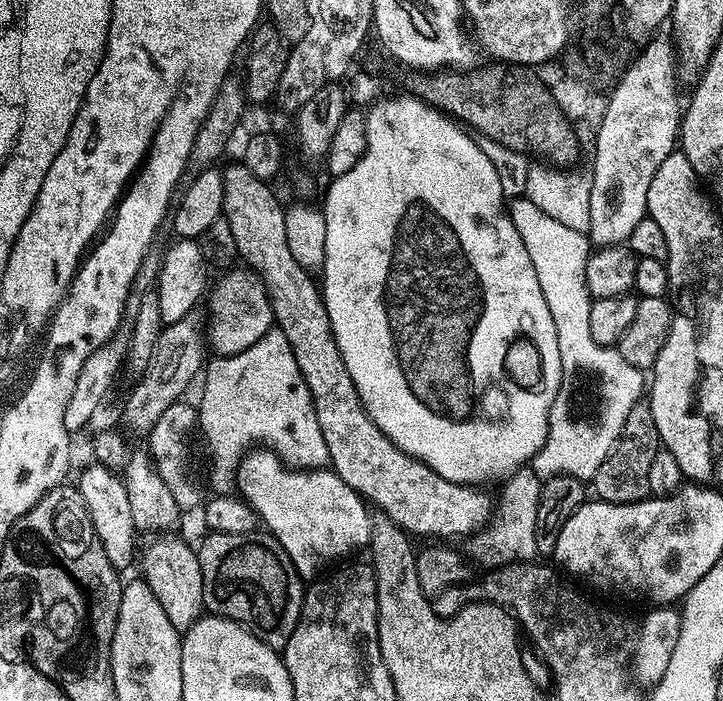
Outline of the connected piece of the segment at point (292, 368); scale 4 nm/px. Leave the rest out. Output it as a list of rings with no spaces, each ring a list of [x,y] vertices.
[[[272,327],[254,342],[254,346],[246,346],[246,350],[238,354],[209,359],[205,372],[207,396],[204,398],[203,418],[207,433],[203,439],[212,447],[212,484],[216,490],[223,489],[220,487],[227,476],[237,475],[241,461],[255,445],[252,444],[255,440],[260,443],[257,445],[275,452],[293,470],[324,470],[329,467],[326,438],[322,438],[322,430],[318,427],[306,378],[302,378],[298,362],[294,362],[294,350],[290,350],[290,342],[286,342],[286,334],[282,334],[280,328]]]

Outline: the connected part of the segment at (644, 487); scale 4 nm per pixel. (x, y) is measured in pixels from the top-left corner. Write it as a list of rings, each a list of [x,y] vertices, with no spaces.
[[[642,398],[632,407],[630,414],[626,414],[626,422],[622,422],[620,437],[614,442],[614,446],[602,458],[602,466],[590,481],[597,497],[611,504],[633,504],[639,500],[647,500],[652,496],[650,490],[650,465],[654,454],[662,450],[658,426],[654,426],[654,414],[652,405],[647,399]]]

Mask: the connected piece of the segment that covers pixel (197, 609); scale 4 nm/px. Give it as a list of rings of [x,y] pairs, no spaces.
[[[160,538],[160,541],[145,554],[142,579],[145,584],[150,586],[150,590],[154,590],[154,598],[158,598],[162,610],[166,610],[166,618],[170,618],[170,626],[174,626],[183,634],[190,626],[194,626],[194,622],[200,619],[205,611],[204,595],[202,594],[202,566],[197,549],[191,543],[180,538],[168,539],[172,538]]]

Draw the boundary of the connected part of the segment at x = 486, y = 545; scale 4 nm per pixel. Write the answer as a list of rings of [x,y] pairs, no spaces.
[[[530,464],[524,465],[505,479],[502,486],[504,490],[499,500],[498,498],[496,500],[487,526],[477,531],[470,540],[473,540],[470,544],[470,552],[480,563],[493,568],[516,563],[517,560],[533,561],[537,557],[534,527],[537,526],[542,484],[542,478]]]

